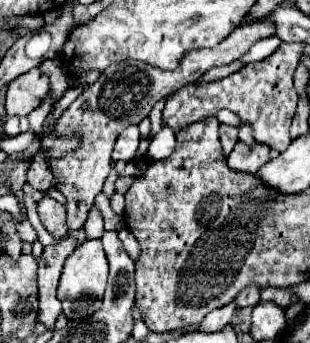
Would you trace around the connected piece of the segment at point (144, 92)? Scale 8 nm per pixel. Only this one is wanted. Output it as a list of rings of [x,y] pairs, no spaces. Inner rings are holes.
[[[257,21],[257,23],[243,23],[239,25],[225,41],[211,49],[197,49],[189,51],[181,65],[175,71],[163,71],[159,67],[151,67],[141,61],[121,61],[117,65],[111,65],[105,69],[99,79],[87,87],[87,91],[61,115],[59,127],[65,129],[83,129],[81,147],[77,153],[61,159],[47,159],[47,153],[41,151],[29,169],[29,185],[39,191],[47,191],[49,187],[57,187],[65,199],[67,199],[67,227],[69,229],[83,229],[87,213],[95,201],[95,197],[101,193],[101,187],[109,175],[111,169],[111,151],[117,141],[119,131],[123,131],[129,125],[139,125],[151,111],[151,107],[163,99],[175,93],[177,89],[195,83],[205,71],[217,65],[227,65],[243,57],[249,47],[265,37],[273,37],[275,29],[269,25],[269,21]]]

